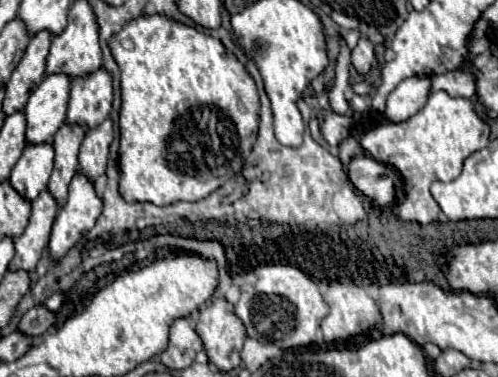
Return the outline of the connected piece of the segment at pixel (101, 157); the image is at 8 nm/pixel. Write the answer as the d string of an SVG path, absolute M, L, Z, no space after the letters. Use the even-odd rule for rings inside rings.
M107 118L101 126L89 130L85 140L81 142L79 152L79 172L83 172L91 182L95 182L101 174L105 174L109 144L113 140L113 126Z

